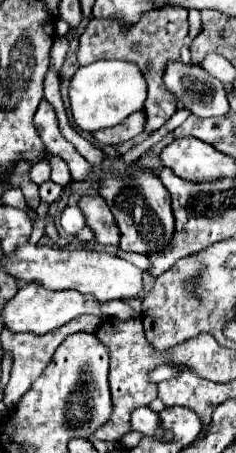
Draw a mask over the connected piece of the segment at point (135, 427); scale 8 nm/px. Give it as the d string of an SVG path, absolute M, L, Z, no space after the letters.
M138 407L136 413L132 413L130 423L132 423L132 431L138 431L142 435L162 435L158 415L148 407Z

